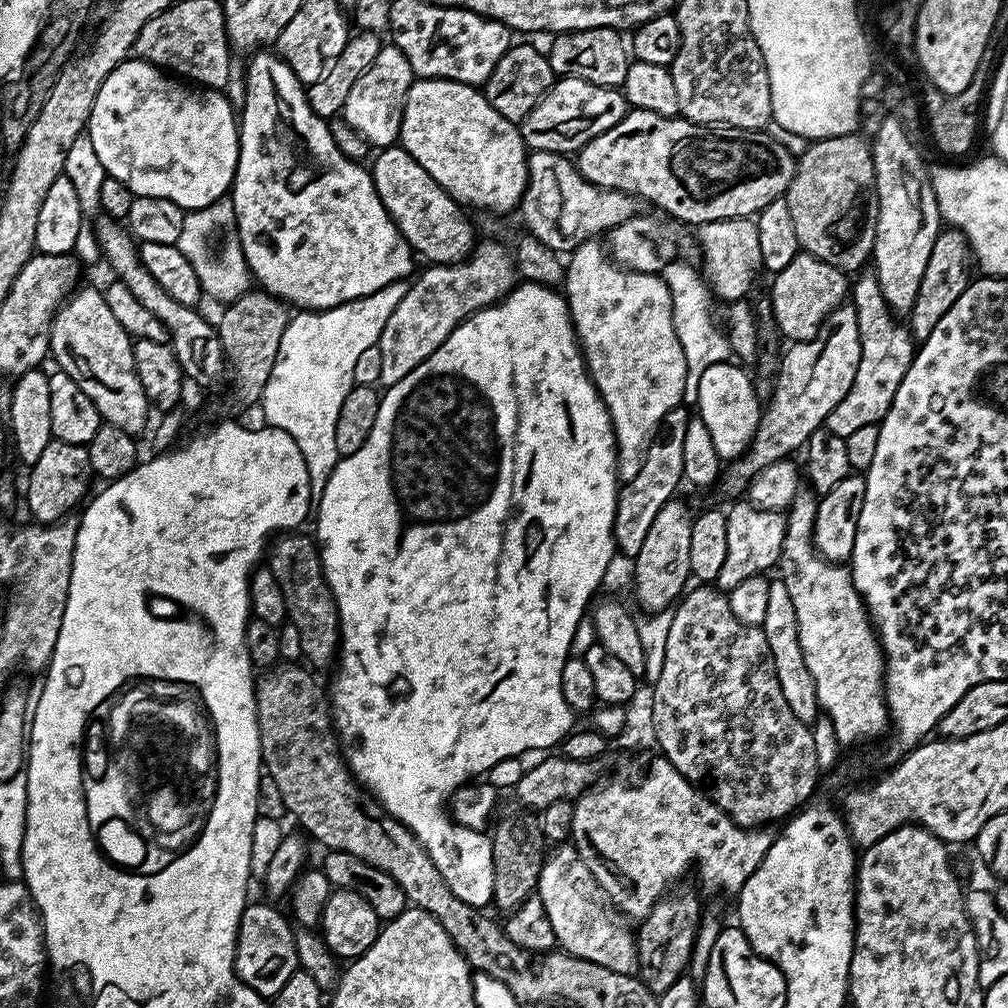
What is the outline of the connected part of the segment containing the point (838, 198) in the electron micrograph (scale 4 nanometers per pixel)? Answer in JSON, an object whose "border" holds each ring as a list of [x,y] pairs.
{"border":[[[853,134],[811,141],[807,150],[799,153],[796,173],[786,193],[794,230],[798,234],[801,249],[812,256],[817,256],[822,262],[839,268],[845,274],[859,273],[863,269],[860,267],[864,263],[866,265],[869,263],[876,237],[875,195],[874,162],[872,149],[867,139],[863,140],[860,134]]]}

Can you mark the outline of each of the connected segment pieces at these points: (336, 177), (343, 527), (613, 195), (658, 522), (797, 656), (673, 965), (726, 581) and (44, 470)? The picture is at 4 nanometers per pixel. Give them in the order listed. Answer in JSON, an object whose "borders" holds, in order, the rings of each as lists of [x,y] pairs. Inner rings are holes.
{"borders":[[[[268,50],[257,51],[249,60],[252,61],[248,64],[248,85],[244,88],[244,112],[242,108],[238,116],[240,153],[238,154],[236,177],[232,179],[230,199],[236,215],[234,234],[240,240],[240,249],[246,258],[253,281],[263,291],[283,300],[293,309],[321,312],[327,308],[342,306],[346,302],[354,302],[358,298],[372,296],[386,286],[411,277],[413,275],[413,250],[404,241],[403,234],[400,233],[398,226],[390,218],[386,206],[382,206],[382,198],[378,198],[378,190],[372,181],[371,171],[363,163],[346,158],[346,154],[342,154],[342,150],[338,150],[338,146],[328,129],[329,121],[322,119],[318,114],[314,114],[314,110],[308,101],[305,85],[300,83],[300,79],[294,74],[294,70],[290,70],[286,61]]],[[[520,282],[520,283],[517,283],[517,285],[516,285],[516,287],[515,287],[515,288],[513,288],[513,289],[512,289],[512,291],[511,291],[511,292],[509,292],[509,293],[508,293],[508,295],[507,295],[507,296],[505,296],[505,297],[504,297],[504,299],[503,299],[503,300],[498,300],[498,301],[496,301],[496,303],[494,303],[494,304],[492,304],[492,305],[490,305],[490,306],[489,306],[489,307],[488,307],[488,308],[483,308],[483,309],[482,309],[482,310],[478,310],[478,311],[477,311],[477,312],[475,312],[475,313],[474,313],[474,315],[472,315],[472,316],[468,316],[468,317],[467,317],[467,318],[465,318],[465,320],[463,320],[463,321],[462,321],[462,323],[461,323],[461,324],[460,324],[460,325],[459,325],[459,326],[458,326],[458,327],[456,327],[456,329],[454,329],[454,331],[452,331],[452,333],[451,333],[451,334],[450,334],[450,335],[449,335],[449,336],[448,336],[448,337],[447,337],[447,338],[446,338],[446,342],[442,342],[442,346],[438,346],[438,350],[434,350],[434,352],[433,352],[433,353],[432,353],[432,354],[430,354],[430,356],[429,356],[429,357],[428,357],[428,358],[426,358],[426,360],[425,360],[425,361],[423,361],[423,362],[422,362],[422,363],[421,363],[421,364],[420,364],[420,365],[418,365],[418,366],[416,366],[416,367],[414,367],[414,370],[411,370],[411,372],[410,372],[410,373],[408,373],[408,374],[406,374],[406,376],[405,376],[405,377],[404,377],[404,378],[402,378],[402,380],[401,380],[401,381],[400,381],[400,382],[398,382],[398,383],[397,383],[397,384],[396,384],[396,385],[390,385],[390,386],[388,386],[388,387],[385,387],[385,388],[384,388],[384,389],[383,389],[383,392],[382,392],[382,395],[381,395],[381,398],[380,398],[380,405],[379,405],[379,406],[378,406],[378,418],[374,418],[374,430],[370,430],[370,438],[366,438],[366,442],[362,442],[362,447],[361,447],[361,448],[360,448],[360,449],[359,449],[359,450],[358,450],[358,451],[356,451],[356,452],[355,452],[355,453],[354,453],[354,454],[350,454],[350,455],[349,455],[349,456],[346,456],[346,457],[343,457],[343,458],[341,458],[341,459],[340,459],[340,461],[338,461],[338,463],[337,463],[337,464],[336,464],[336,465],[335,465],[335,466],[334,466],[334,470],[333,470],[333,471],[332,471],[332,473],[331,473],[331,474],[330,474],[330,478],[329,478],[329,479],[328,479],[328,481],[327,481],[327,482],[326,482],[326,490],[322,490],[322,498],[321,498],[321,499],[320,499],[320,500],[319,500],[319,501],[318,501],[318,503],[317,503],[317,504],[316,504],[316,505],[315,505],[315,508],[314,508],[314,517],[315,517],[315,516],[316,516],[316,532],[315,532],[315,531],[314,531],[314,539],[315,539],[315,541],[316,541],[316,543],[317,543],[317,545],[318,545],[318,547],[319,547],[319,549],[320,549],[320,561],[321,561],[321,562],[322,562],[322,570],[323,570],[323,571],[324,571],[324,577],[325,577],[325,578],[326,578],[326,582],[327,582],[327,583],[328,583],[328,585],[329,585],[329,586],[330,586],[330,590],[331,590],[331,591],[332,591],[332,593],[333,593],[333,594],[334,594],[334,598],[335,598],[335,599],[336,599],[336,609],[337,609],[337,610],[338,610],[338,618],[339,618],[339,619],[340,619],[340,646],[339,646],[339,649],[338,649],[338,659],[337,659],[337,660],[336,660],[336,661],[335,661],[335,664],[334,664],[334,669],[335,669],[335,668],[336,668],[336,677],[334,677],[334,678],[333,678],[333,680],[332,680],[332,692],[331,692],[331,688],[330,688],[330,711],[331,711],[331,713],[332,713],[332,722],[333,722],[333,725],[334,725],[334,727],[335,727],[335,729],[336,729],[336,738],[337,738],[337,741],[338,741],[338,743],[339,743],[339,745],[340,745],[340,755],[341,755],[341,756],[343,756],[343,758],[344,758],[344,762],[345,762],[345,764],[347,764],[347,765],[348,765],[348,771],[349,771],[349,772],[351,772],[351,773],[352,773],[352,775],[353,775],[353,776],[355,776],[355,777],[356,777],[356,782],[357,782],[357,784],[359,784],[359,785],[361,785],[361,786],[363,786],[363,787],[364,787],[364,788],[365,788],[365,789],[367,789],[367,791],[368,791],[368,792],[369,792],[369,793],[370,793],[370,795],[371,795],[371,797],[372,797],[372,799],[374,799],[374,800],[377,800],[377,802],[378,802],[378,803],[380,803],[380,805],[381,805],[381,806],[383,806],[383,808],[384,808],[384,811],[385,811],[385,812],[388,812],[388,813],[390,813],[390,815],[391,815],[391,816],[392,816],[392,817],[393,817],[393,818],[395,818],[395,820],[397,820],[397,821],[398,821],[398,822],[402,822],[402,823],[403,823],[403,824],[405,824],[405,825],[406,825],[406,826],[407,826],[407,828],[408,828],[408,829],[409,829],[409,830],[410,830],[410,831],[411,831],[411,832],[413,832],[413,834],[414,834],[414,835],[416,835],[416,837],[417,837],[417,838],[418,838],[418,842],[419,842],[419,843],[420,843],[420,845],[422,845],[422,847],[423,847],[423,848],[424,848],[424,849],[425,849],[425,850],[426,850],[426,854],[430,854],[430,858],[431,858],[431,859],[432,859],[432,861],[433,861],[433,862],[434,862],[434,866],[438,866],[438,874],[442,874],[442,878],[446,878],[446,886],[450,886],[450,890],[454,890],[454,894],[458,894],[458,898],[462,898],[462,902],[466,902],[466,903],[467,903],[467,904],[469,904],[469,905],[470,905],[470,906],[474,906],[474,907],[475,907],[475,908],[478,908],[478,909],[481,909],[481,910],[484,910],[484,909],[487,909],[487,908],[488,908],[488,907],[489,907],[489,905],[491,905],[491,904],[492,904],[492,891],[493,891],[493,890],[494,890],[494,858],[493,858],[493,857],[492,857],[492,841],[491,841],[491,839],[489,839],[489,837],[488,837],[488,836],[487,836],[487,835],[485,835],[485,833],[484,833],[484,832],[475,832],[475,831],[474,831],[474,830],[470,830],[470,829],[469,829],[469,828],[467,828],[467,827],[466,827],[466,826],[462,826],[462,825],[461,825],[461,824],[458,824],[458,823],[456,823],[456,821],[455,821],[455,820],[453,820],[453,819],[452,819],[452,817],[451,817],[451,815],[450,815],[450,812],[449,812],[449,809],[448,809],[448,808],[447,808],[447,807],[446,807],[446,805],[447,805],[447,804],[448,804],[448,803],[449,803],[449,801],[451,801],[451,799],[452,799],[452,795],[453,795],[453,794],[454,794],[454,793],[455,793],[455,792],[457,792],[457,790],[458,790],[458,789],[459,789],[459,788],[460,788],[460,787],[462,787],[462,785],[464,785],[464,784],[466,784],[466,783],[469,783],[469,782],[472,782],[472,781],[475,781],[475,780],[476,780],[476,779],[477,779],[477,778],[480,778],[480,777],[483,777],[483,776],[484,776],[484,775],[485,775],[485,774],[486,774],[486,773],[487,773],[487,772],[489,772],[489,770],[490,770],[490,769],[492,769],[492,767],[493,767],[493,766],[495,766],[495,765],[496,765],[496,764],[497,764],[497,763],[498,763],[498,762],[502,762],[502,761],[503,761],[503,760],[511,760],[511,759],[513,759],[513,758],[520,758],[520,757],[523,757],[523,756],[524,756],[524,755],[525,755],[525,754],[524,754],[524,753],[523,753],[523,752],[536,752],[536,751],[538,751],[538,750],[539,750],[539,748],[548,748],[548,749],[544,749],[544,750],[552,750],[552,749],[555,749],[555,748],[552,748],[552,747],[554,747],[554,746],[555,746],[555,744],[556,744],[556,747],[557,747],[557,745],[559,745],[559,744],[560,744],[560,743],[561,743],[561,741],[563,741],[563,739],[564,739],[564,737],[565,737],[565,736],[567,736],[567,735],[568,735],[568,733],[569,733],[569,732],[571,732],[571,731],[573,731],[573,728],[574,728],[574,724],[572,724],[572,719],[574,719],[574,713],[573,713],[573,710],[572,710],[572,708],[571,708],[571,707],[570,707],[570,706],[566,706],[566,698],[562,698],[562,690],[561,690],[561,689],[560,689],[560,687],[561,687],[561,686],[562,686],[562,666],[563,666],[563,665],[564,665],[564,661],[565,661],[565,660],[567,660],[567,659],[569,659],[569,656],[570,656],[570,650],[571,650],[571,639],[572,639],[572,637],[573,637],[573,636],[574,636],[574,630],[575,630],[575,627],[576,627],[576,626],[578,626],[578,624],[579,624],[579,622],[580,622],[580,620],[581,620],[581,619],[583,619],[583,618],[584,618],[584,617],[585,617],[585,616],[586,616],[586,609],[587,609],[587,608],[588,608],[588,607],[589,607],[589,605],[591,605],[591,604],[592,604],[592,603],[593,603],[593,600],[594,600],[594,597],[595,597],[595,596],[596,596],[596,595],[597,595],[597,593],[596,593],[596,594],[595,594],[595,592],[596,592],[596,591],[598,591],[598,590],[599,590],[599,588],[600,588],[600,583],[602,583],[602,582],[603,582],[603,580],[604,580],[604,575],[606,575],[606,574],[607,574],[607,572],[608,572],[608,567],[610,567],[610,566],[611,566],[611,564],[612,564],[612,559],[614,559],[614,558],[615,558],[615,559],[617,559],[617,556],[618,556],[618,553],[617,553],[617,550],[616,550],[616,539],[615,539],[615,538],[614,538],[614,534],[613,534],[613,533],[612,533],[612,531],[613,531],[613,530],[614,530],[614,514],[615,514],[615,513],[616,513],[616,494],[617,494],[617,491],[618,491],[618,477],[617,477],[617,474],[616,474],[616,435],[615,435],[615,434],[614,434],[614,430],[613,430],[613,429],[612,429],[612,419],[611,419],[611,418],[610,418],[610,414],[609,414],[609,413],[608,413],[608,411],[607,411],[607,410],[606,410],[606,406],[605,406],[605,405],[604,405],[604,403],[603,403],[603,402],[602,402],[602,398],[601,398],[601,397],[600,397],[600,395],[599,395],[599,394],[598,394],[598,390],[597,390],[597,389],[596,389],[596,387],[595,387],[595,386],[594,386],[594,382],[593,382],[593,381],[592,381],[592,379],[591,379],[591,378],[590,378],[590,377],[589,377],[589,376],[588,376],[588,367],[586,367],[586,366],[585,366],[585,364],[584,364],[584,355],[583,355],[583,354],[581,354],[581,353],[580,353],[580,346],[579,346],[579,344],[577,344],[577,342],[576,342],[576,331],[575,331],[575,330],[574,330],[574,326],[573,326],[573,325],[572,325],[572,319],[571,319],[571,318],[570,318],[570,314],[569,314],[569,313],[568,313],[568,302],[567,302],[567,299],[565,299],[565,297],[564,297],[564,296],[563,296],[563,295],[561,295],[561,293],[560,293],[560,292],[559,292],[559,291],[557,291],[557,289],[556,289],[556,288],[555,288],[555,287],[548,287],[548,286],[546,286],[546,285],[544,285],[544,284],[533,284],[533,283],[529,283],[529,282]]],[[[532,152],[528,157],[528,178],[528,188],[519,202],[518,213],[520,212],[521,218],[528,223],[527,231],[559,254],[571,254],[585,240],[607,233],[608,229],[626,222],[638,212],[637,197],[594,186],[578,171],[567,155],[559,152]]],[[[673,498],[658,510],[646,539],[642,541],[642,550],[634,558],[632,580],[636,583],[636,600],[651,614],[671,609],[679,601],[682,593],[689,587],[690,570],[690,530],[694,519],[693,509],[688,509]]],[[[773,579],[768,589],[770,599],[767,600],[766,618],[762,627],[766,642],[770,646],[774,670],[778,674],[778,686],[782,686],[782,694],[786,694],[786,703],[789,704],[790,710],[798,714],[802,723],[812,726],[821,715],[820,703],[814,690],[814,678],[810,678],[810,670],[806,670],[806,658],[802,658],[802,642],[798,642],[798,618],[794,602],[790,602],[790,590],[783,579]]],[[[677,887],[657,900],[647,916],[639,921],[640,932],[635,933],[638,955],[638,976],[657,994],[670,990],[673,982],[688,972],[696,930],[700,925],[700,900],[688,888]]],[[[741,502],[726,512],[726,562],[722,562],[722,570],[718,570],[715,587],[730,590],[744,582],[746,578],[767,573],[767,568],[775,569],[780,557],[784,555],[782,542],[786,538],[787,515],[774,510],[755,508],[753,504]]],[[[55,438],[38,457],[38,462],[30,465],[29,472],[32,473],[28,476],[28,508],[32,511],[31,519],[38,524],[54,524],[65,519],[71,513],[68,511],[89,495],[88,483],[94,480],[87,447]]]]}

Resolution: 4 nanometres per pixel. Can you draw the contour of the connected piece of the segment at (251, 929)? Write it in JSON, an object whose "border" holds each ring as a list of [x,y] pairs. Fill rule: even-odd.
{"border":[[[249,903],[240,919],[236,935],[236,973],[242,983],[250,986],[250,990],[254,990],[259,996],[271,998],[278,994],[278,990],[282,990],[282,986],[286,986],[290,974],[298,971],[300,963],[298,950],[294,946],[296,934],[289,917],[284,917],[276,909],[279,907],[263,903]]]}

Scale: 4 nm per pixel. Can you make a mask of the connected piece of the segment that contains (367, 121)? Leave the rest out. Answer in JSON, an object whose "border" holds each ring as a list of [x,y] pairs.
{"border":[[[381,46],[378,58],[370,62],[370,70],[366,70],[366,74],[354,82],[344,103],[342,118],[354,126],[354,130],[358,130],[358,134],[362,134],[362,138],[373,149],[393,147],[400,138],[404,103],[413,79],[414,73],[406,54],[395,46]]]}

